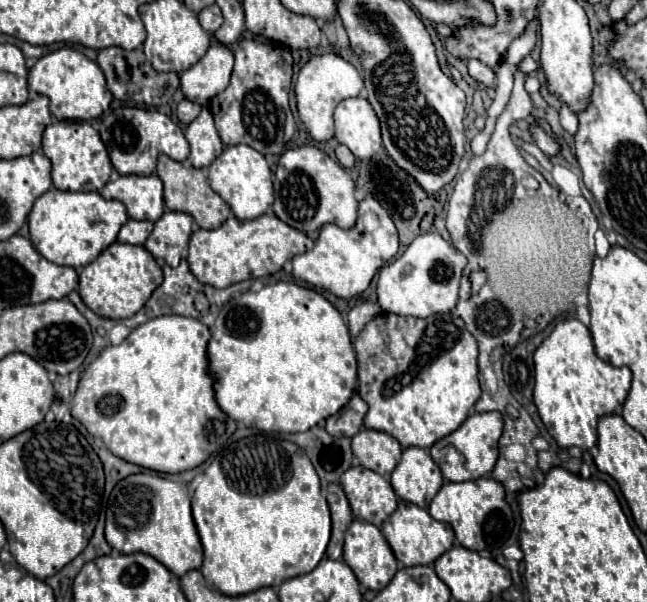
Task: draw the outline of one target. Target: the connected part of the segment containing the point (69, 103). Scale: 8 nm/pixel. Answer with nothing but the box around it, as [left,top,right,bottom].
[29,48,113,120]

